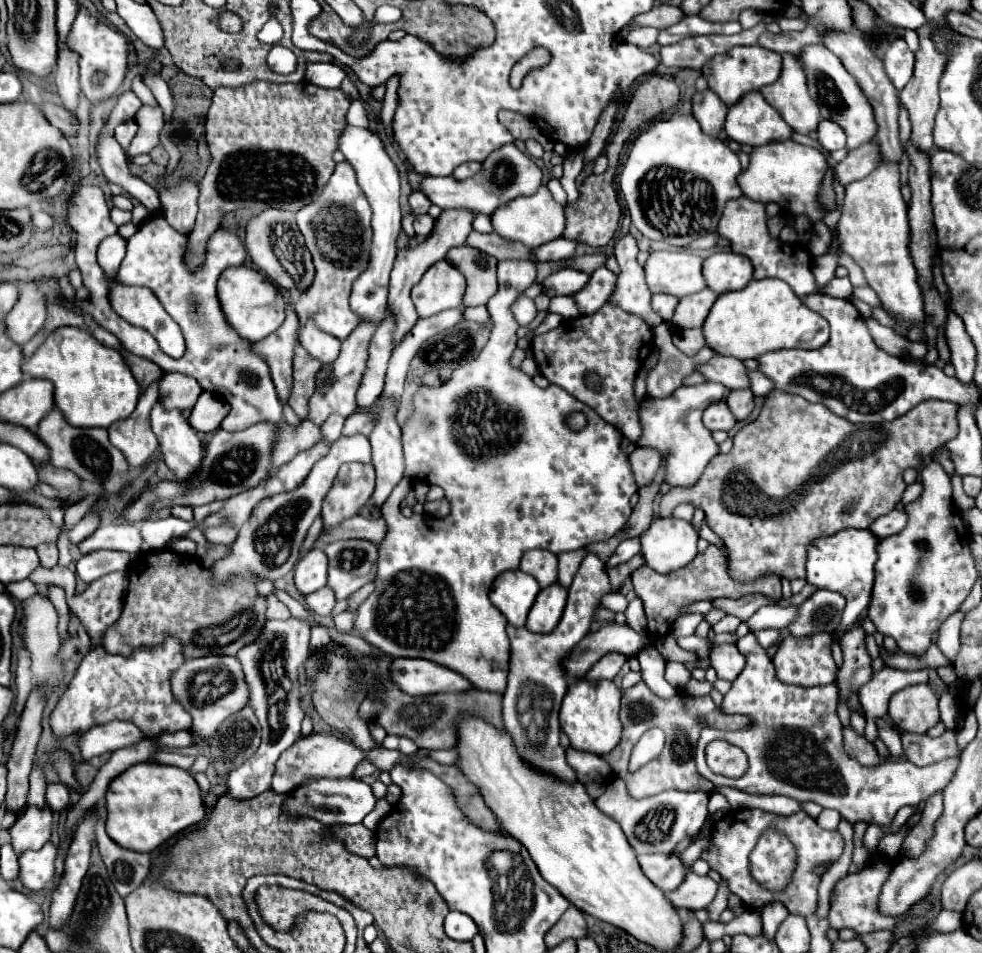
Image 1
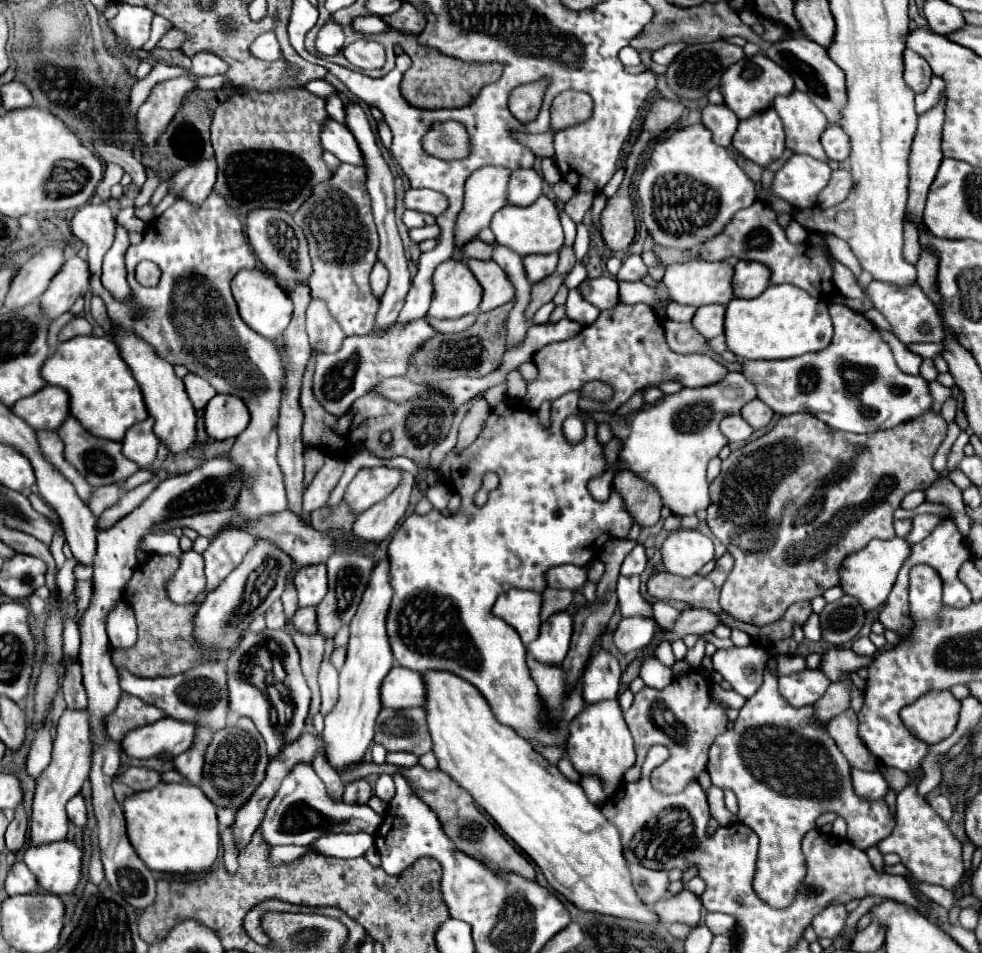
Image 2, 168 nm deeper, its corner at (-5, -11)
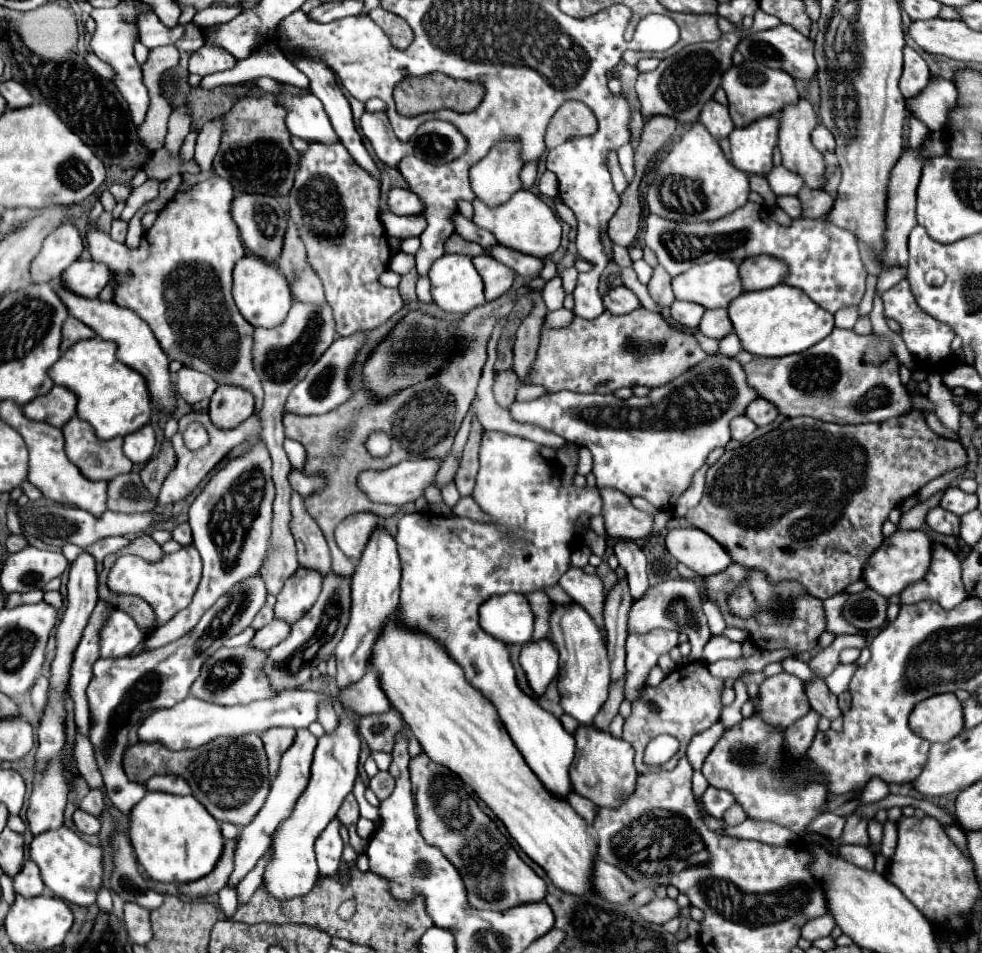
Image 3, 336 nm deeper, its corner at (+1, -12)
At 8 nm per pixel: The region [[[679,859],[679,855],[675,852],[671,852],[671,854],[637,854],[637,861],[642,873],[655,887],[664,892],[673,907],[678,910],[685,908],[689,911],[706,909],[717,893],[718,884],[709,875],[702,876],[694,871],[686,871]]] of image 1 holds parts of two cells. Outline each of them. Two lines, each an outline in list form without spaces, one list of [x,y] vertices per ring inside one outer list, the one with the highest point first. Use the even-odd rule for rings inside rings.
[[[675,852],[671,854],[637,854],[642,873],[660,891],[674,891],[681,885],[687,873]]]
[[[688,870],[681,885],[674,891],[664,892],[664,895],[678,910],[697,911],[709,906],[717,890],[718,884],[709,875],[702,876]]]

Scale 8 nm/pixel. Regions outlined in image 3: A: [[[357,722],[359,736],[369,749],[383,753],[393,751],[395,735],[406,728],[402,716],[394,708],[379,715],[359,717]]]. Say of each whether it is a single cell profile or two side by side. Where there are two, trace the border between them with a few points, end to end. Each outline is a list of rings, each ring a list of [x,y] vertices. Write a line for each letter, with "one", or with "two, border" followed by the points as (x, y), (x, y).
A: one

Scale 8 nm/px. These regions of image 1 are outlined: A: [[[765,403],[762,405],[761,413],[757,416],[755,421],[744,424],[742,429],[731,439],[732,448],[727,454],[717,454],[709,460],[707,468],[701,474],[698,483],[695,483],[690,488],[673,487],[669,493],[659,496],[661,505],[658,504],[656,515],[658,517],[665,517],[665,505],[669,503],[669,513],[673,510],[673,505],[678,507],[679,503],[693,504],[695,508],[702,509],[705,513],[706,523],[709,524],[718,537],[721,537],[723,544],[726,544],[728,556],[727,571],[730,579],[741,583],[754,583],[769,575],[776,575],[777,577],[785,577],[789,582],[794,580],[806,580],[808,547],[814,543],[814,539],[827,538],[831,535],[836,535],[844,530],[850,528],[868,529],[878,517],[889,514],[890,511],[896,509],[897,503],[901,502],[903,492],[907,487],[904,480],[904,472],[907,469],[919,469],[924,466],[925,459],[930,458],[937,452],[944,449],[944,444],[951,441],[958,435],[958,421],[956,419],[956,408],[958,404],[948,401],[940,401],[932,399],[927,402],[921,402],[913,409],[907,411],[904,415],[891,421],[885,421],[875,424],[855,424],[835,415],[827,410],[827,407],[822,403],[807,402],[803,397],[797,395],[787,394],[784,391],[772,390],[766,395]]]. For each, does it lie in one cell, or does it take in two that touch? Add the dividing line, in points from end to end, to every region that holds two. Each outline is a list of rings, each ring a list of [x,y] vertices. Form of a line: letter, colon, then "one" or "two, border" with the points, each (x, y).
A: one

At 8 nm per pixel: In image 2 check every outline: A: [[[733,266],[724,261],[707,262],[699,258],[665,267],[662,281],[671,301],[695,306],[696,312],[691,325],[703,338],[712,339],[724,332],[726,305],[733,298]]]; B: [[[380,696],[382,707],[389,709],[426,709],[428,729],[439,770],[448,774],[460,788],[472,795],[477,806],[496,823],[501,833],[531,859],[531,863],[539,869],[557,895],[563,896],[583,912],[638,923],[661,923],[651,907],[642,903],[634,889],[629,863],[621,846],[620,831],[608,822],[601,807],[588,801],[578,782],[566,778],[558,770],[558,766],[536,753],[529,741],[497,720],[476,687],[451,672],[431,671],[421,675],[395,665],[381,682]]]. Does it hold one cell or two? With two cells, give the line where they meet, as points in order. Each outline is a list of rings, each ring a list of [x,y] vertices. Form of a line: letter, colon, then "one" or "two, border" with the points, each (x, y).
A: two, border (725, 305), (721, 303), (707, 303), (700, 305), (696, 309)
B: two, border (424, 675), (427, 691), (423, 706)

